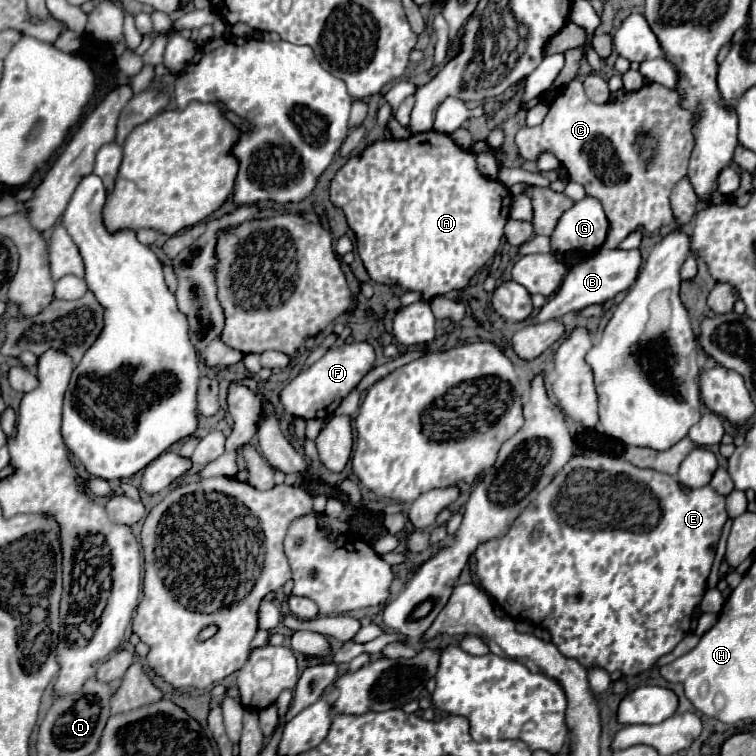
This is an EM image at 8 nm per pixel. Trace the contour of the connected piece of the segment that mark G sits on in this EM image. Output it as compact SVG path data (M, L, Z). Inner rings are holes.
M587 198L587 202L577 202L575 208L561 216L555 232L551 234L553 254L557 258L563 258L567 252L591 256L601 248L607 228L609 222L599 200Z

